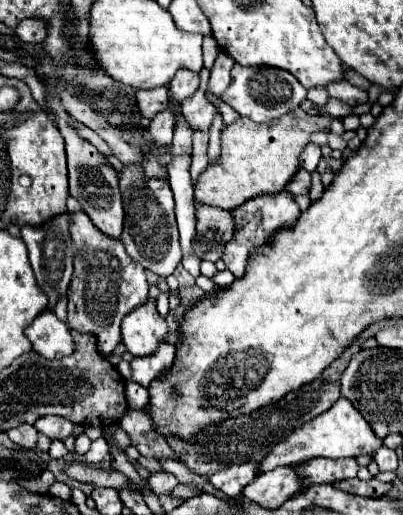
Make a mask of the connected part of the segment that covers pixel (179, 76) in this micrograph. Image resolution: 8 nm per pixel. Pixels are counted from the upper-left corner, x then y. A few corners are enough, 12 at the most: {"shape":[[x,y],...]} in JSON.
{"shape":[[182,69],[170,81],[178,101],[192,95],[200,85],[194,71]]}

